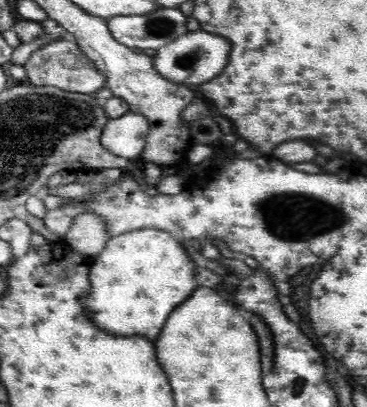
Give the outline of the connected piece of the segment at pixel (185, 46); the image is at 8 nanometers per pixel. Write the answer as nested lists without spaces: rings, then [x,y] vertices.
[[[200,28],[188,31],[178,36],[176,40],[166,43],[166,46],[157,49],[156,55],[152,57],[152,63],[154,69],[169,81],[195,87],[216,78],[224,71],[230,61],[230,52],[232,47],[226,37],[202,31]]]

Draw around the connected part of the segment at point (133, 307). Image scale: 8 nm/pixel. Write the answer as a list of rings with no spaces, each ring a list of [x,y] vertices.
[[[140,228],[118,236],[112,236],[102,252],[91,259],[90,294],[82,298],[82,306],[90,312],[90,318],[104,332],[114,332],[118,336],[144,336],[156,340],[164,328],[170,313],[184,302],[198,288],[195,276],[196,263],[186,252],[182,240],[172,233],[157,228]]]

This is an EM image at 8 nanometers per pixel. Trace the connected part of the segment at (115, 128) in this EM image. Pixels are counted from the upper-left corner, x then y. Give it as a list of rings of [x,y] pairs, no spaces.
[[[128,110],[124,116],[110,118],[101,134],[101,145],[122,158],[140,157],[149,133],[150,123],[145,116]]]

